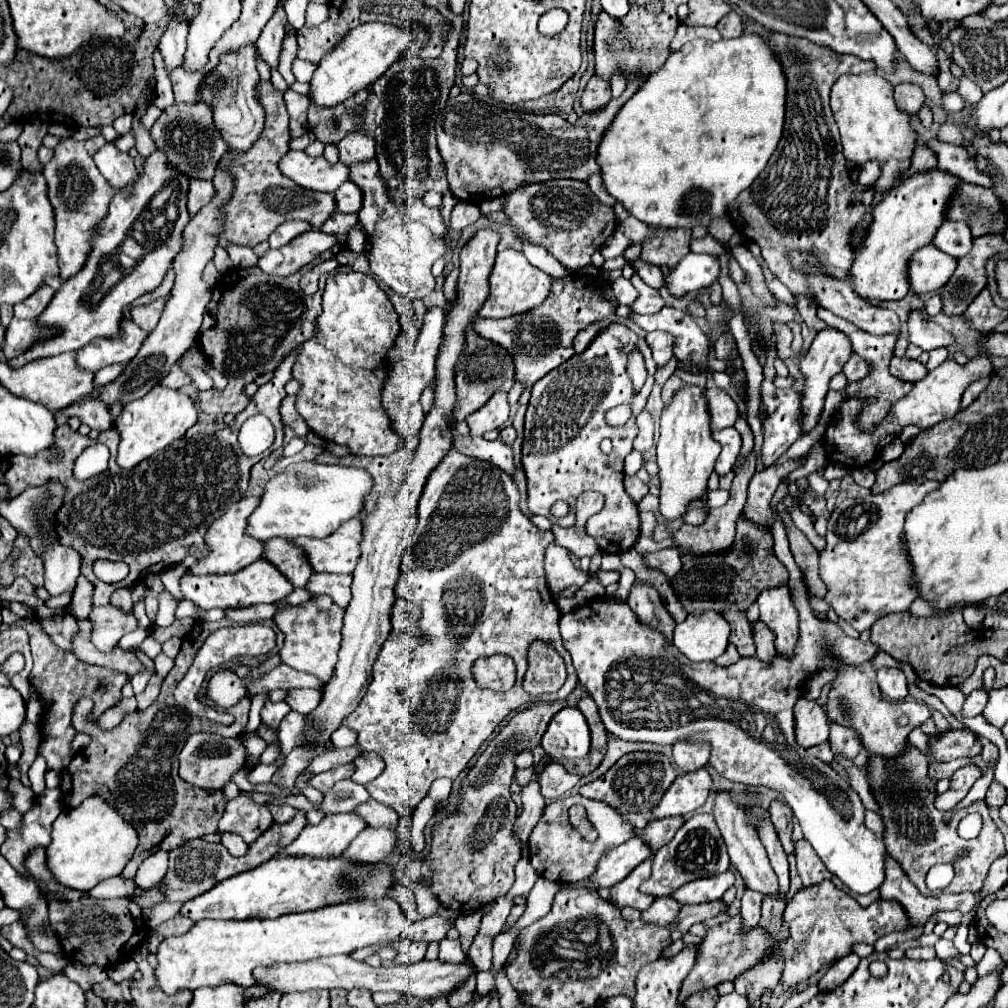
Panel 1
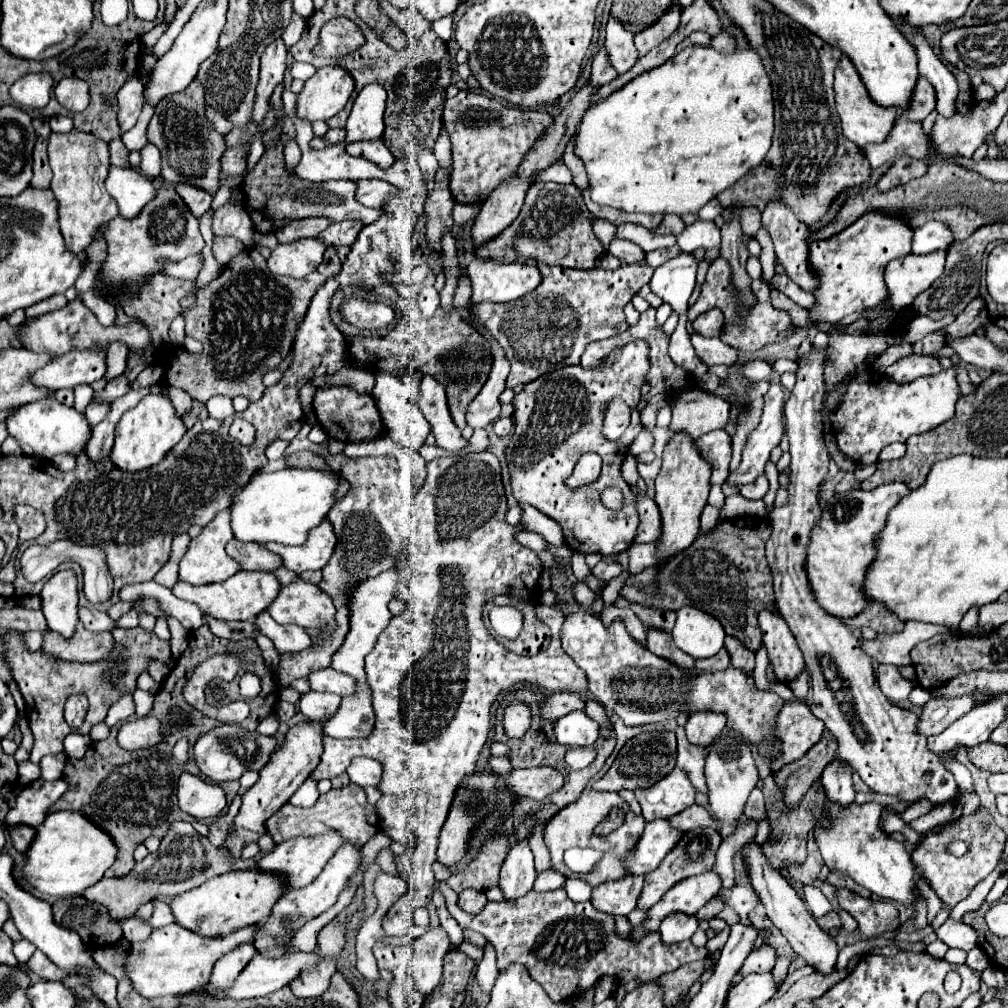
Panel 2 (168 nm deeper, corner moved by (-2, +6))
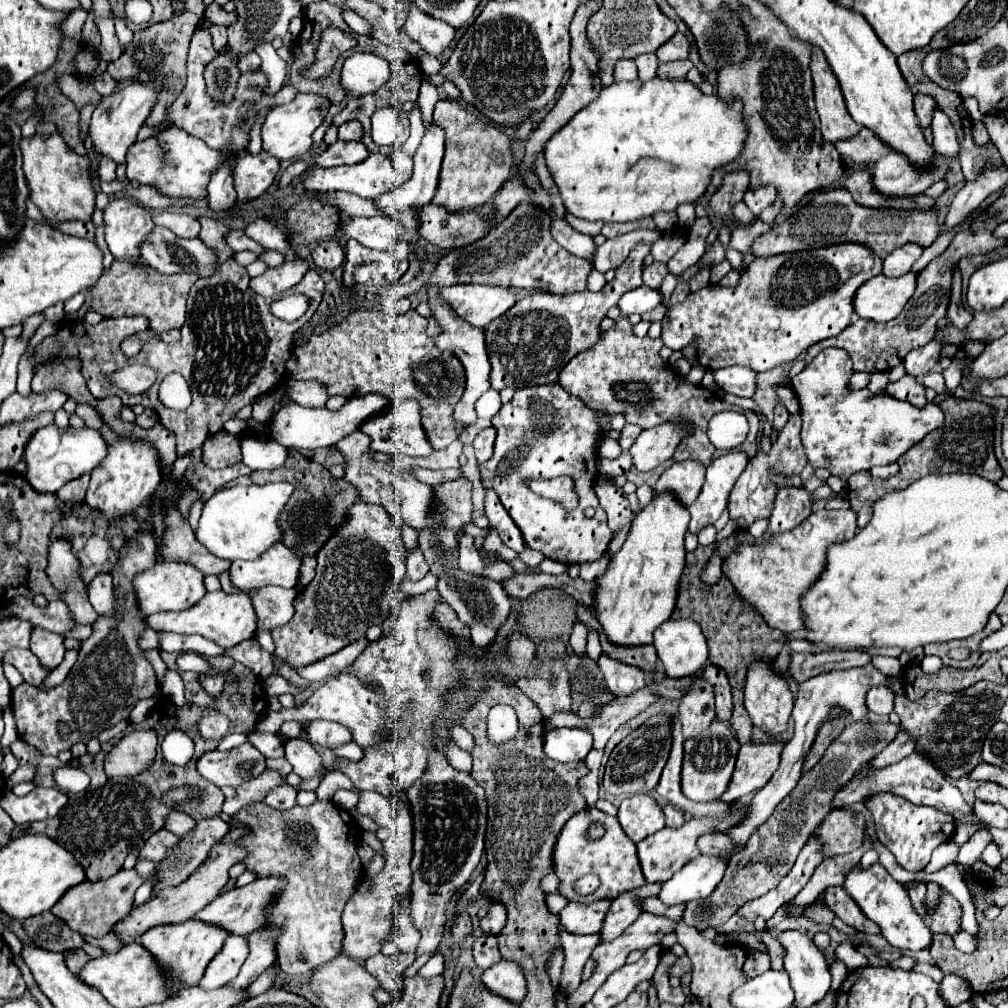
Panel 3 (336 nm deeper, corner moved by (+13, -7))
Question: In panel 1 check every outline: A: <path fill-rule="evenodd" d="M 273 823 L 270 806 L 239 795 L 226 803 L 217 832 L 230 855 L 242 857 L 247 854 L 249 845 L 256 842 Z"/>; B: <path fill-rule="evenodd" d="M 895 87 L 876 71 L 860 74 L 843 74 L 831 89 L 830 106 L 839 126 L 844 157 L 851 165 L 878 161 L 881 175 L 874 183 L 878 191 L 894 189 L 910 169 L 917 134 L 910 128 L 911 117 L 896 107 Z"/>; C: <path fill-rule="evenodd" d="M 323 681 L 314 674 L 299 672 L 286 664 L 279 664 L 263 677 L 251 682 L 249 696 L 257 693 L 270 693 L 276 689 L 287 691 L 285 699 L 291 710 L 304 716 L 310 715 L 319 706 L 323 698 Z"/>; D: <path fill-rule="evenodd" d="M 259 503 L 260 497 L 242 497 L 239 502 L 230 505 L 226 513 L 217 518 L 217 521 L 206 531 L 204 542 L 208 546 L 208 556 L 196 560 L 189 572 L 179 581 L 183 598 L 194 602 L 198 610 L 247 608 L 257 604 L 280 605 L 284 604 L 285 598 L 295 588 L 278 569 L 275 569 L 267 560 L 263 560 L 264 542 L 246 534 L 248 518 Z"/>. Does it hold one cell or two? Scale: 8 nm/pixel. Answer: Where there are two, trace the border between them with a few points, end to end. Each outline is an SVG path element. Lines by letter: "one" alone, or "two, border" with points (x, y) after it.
A: two, border (221, 835), (224, 832), (237, 833), (249, 844)
B: one
C: two, border (287, 691), (296, 687), (307, 687), (318, 689), (321, 692)
D: two, border (262, 559), (257, 559), (246, 567), (232, 573), (205, 575), (188, 573)

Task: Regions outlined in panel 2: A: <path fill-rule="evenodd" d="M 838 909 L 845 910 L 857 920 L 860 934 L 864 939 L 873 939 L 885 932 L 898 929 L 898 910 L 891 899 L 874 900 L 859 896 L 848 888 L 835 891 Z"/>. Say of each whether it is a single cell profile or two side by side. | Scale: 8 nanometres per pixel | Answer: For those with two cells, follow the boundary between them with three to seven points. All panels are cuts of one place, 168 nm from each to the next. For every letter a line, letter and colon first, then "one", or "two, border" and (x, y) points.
A: one

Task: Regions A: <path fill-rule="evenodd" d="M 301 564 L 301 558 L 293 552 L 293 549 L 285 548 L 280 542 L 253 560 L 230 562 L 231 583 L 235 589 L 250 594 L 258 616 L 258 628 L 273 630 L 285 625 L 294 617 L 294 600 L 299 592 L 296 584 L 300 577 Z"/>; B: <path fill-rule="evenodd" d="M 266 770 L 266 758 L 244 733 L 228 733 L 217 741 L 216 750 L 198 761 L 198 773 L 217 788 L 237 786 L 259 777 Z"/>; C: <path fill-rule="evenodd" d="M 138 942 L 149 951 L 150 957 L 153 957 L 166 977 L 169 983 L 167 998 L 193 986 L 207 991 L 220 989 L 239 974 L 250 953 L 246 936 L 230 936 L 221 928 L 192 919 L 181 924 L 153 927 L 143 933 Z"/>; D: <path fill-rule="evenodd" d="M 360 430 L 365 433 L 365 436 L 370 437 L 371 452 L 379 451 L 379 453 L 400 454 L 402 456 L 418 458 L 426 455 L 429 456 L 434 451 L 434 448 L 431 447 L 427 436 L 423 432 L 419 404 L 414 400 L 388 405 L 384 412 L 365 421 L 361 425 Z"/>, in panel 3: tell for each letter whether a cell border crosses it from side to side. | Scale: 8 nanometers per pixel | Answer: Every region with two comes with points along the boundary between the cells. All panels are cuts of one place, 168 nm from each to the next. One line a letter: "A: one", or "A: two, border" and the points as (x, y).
A: two, border (295, 588), (268, 585), (259, 587), (249, 593)
B: two, border (247, 741), (225, 751), (216, 750)
C: two, border (229, 935), (206, 965), (203, 976), (198, 982), (199, 985)
D: one

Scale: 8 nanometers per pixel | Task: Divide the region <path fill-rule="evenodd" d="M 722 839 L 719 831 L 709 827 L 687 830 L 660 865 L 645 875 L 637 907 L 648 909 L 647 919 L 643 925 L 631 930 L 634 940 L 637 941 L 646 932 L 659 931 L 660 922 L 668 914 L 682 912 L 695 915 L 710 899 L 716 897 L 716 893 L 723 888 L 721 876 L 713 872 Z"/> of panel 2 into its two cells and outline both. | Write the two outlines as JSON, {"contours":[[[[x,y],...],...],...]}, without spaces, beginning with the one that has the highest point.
{"contours":[[[[709,827],[695,828],[684,832],[680,840],[677,841],[677,844],[673,845],[672,850],[661,860],[660,865],[645,875],[645,883],[637,902],[637,907],[650,909],[675,884],[679,884],[685,878],[691,878],[703,872],[713,871],[722,839],[719,831]]],[[[703,872],[685,878],[672,886],[657,904],[648,909],[645,923],[631,930],[632,938],[637,941],[646,932],[659,931],[660,922],[668,914],[682,912],[695,915],[722,888],[722,879],[717,872]]]]}

